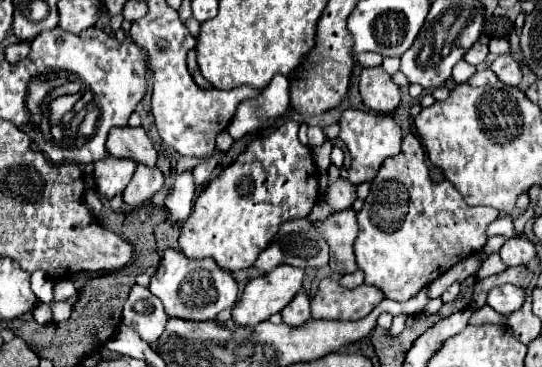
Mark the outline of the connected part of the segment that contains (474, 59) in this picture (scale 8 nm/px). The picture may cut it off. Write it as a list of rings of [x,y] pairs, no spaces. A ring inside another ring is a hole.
[[[477,41],[477,43],[465,53],[463,59],[465,59],[467,63],[471,63],[471,65],[479,65],[479,63],[487,57],[487,53],[489,53],[489,51],[487,51],[487,45],[483,45],[483,43]]]

